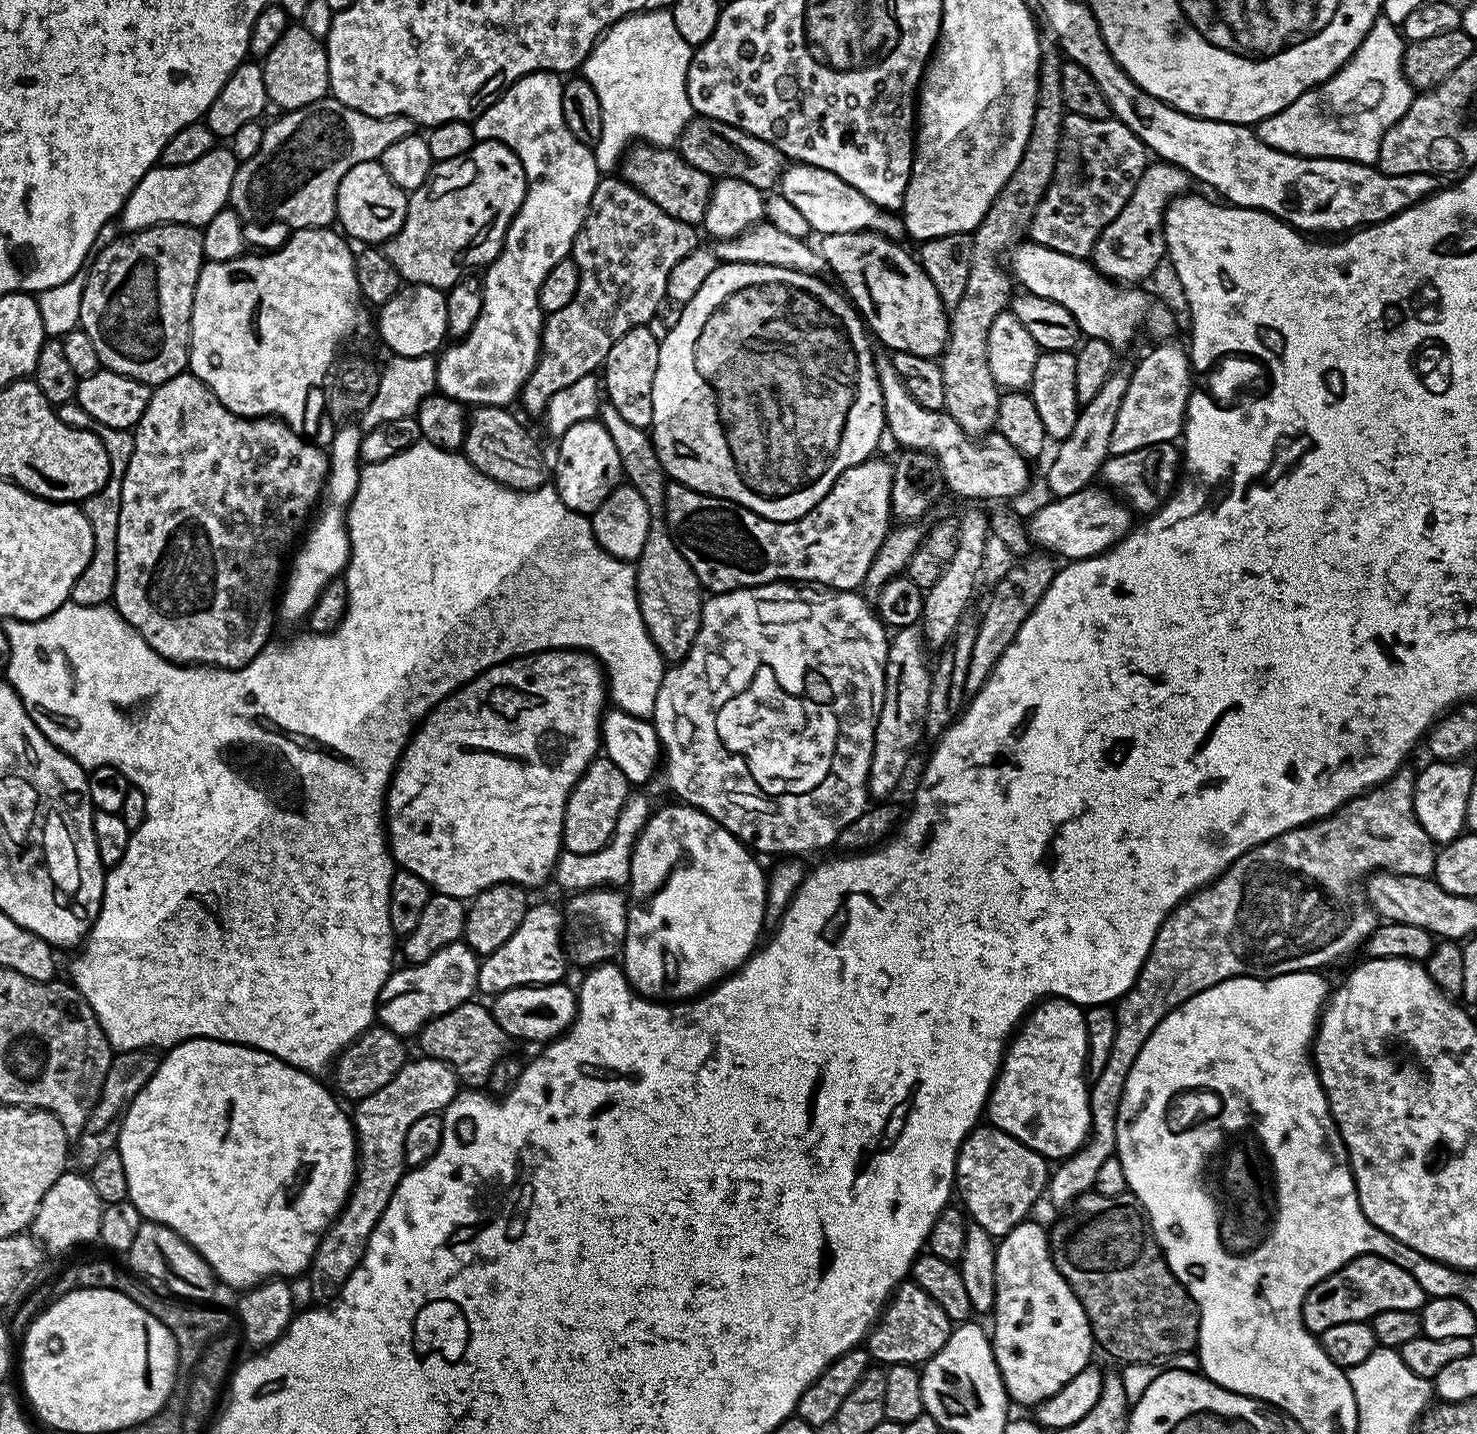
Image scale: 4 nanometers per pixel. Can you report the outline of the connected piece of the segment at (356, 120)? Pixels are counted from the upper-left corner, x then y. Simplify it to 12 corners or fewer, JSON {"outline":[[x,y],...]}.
{"outline":[[331,98],[285,111],[237,167],[244,222],[329,227],[358,162],[413,135]]}

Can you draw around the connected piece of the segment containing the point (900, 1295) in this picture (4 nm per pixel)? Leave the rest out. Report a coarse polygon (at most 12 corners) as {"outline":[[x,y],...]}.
{"outline":[[896,1287],[866,1347],[877,1365],[920,1366],[954,1322],[922,1290]]}

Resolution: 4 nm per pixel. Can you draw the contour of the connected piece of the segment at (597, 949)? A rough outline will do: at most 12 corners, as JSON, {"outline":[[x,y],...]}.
{"outline":[[615,887],[563,905],[562,944],[581,970],[615,961],[628,906]]}

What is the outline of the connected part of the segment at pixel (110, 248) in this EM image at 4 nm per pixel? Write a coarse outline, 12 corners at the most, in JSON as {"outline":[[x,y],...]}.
{"outline":[[199,227],[105,243],[79,327],[107,371],[189,367]]}

